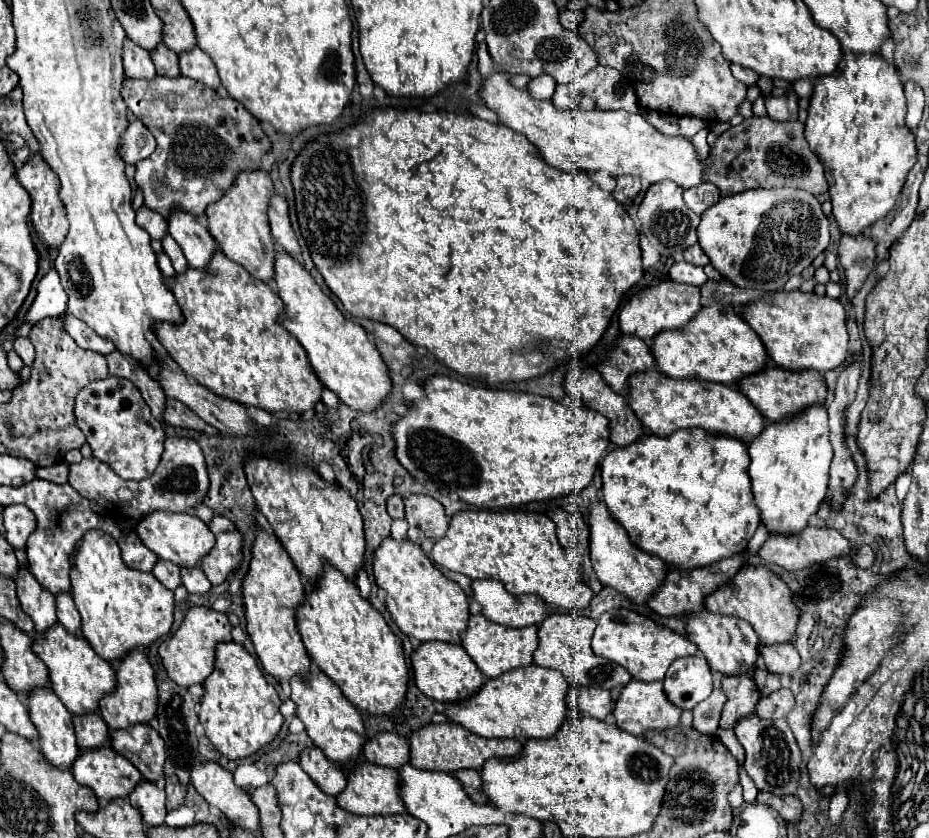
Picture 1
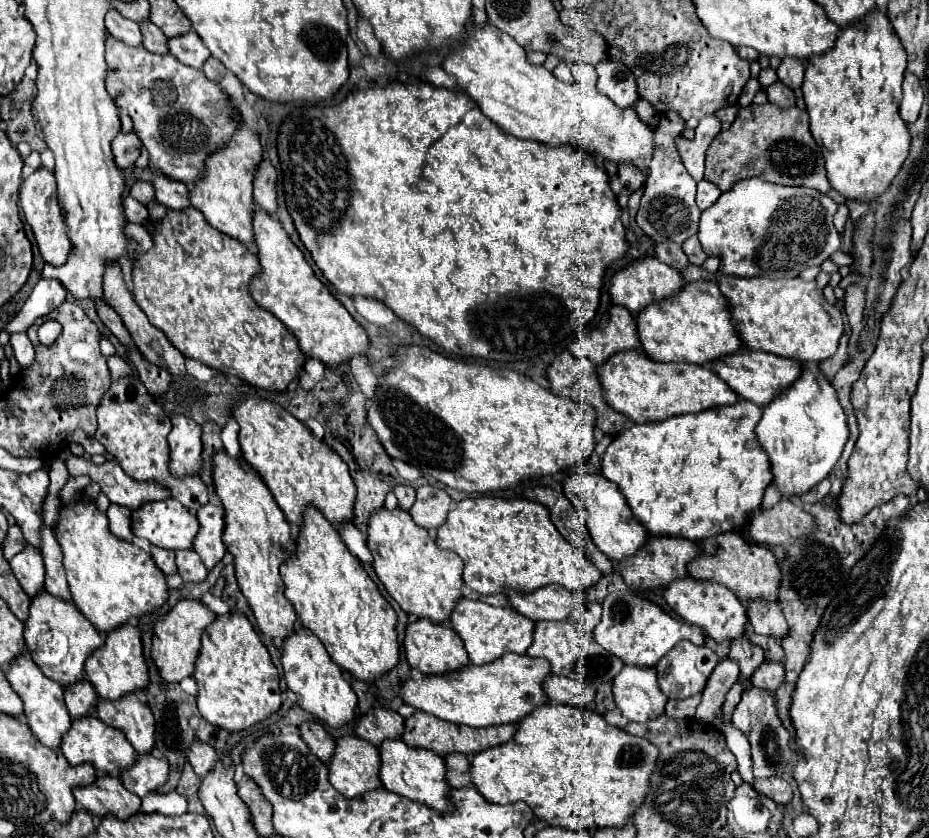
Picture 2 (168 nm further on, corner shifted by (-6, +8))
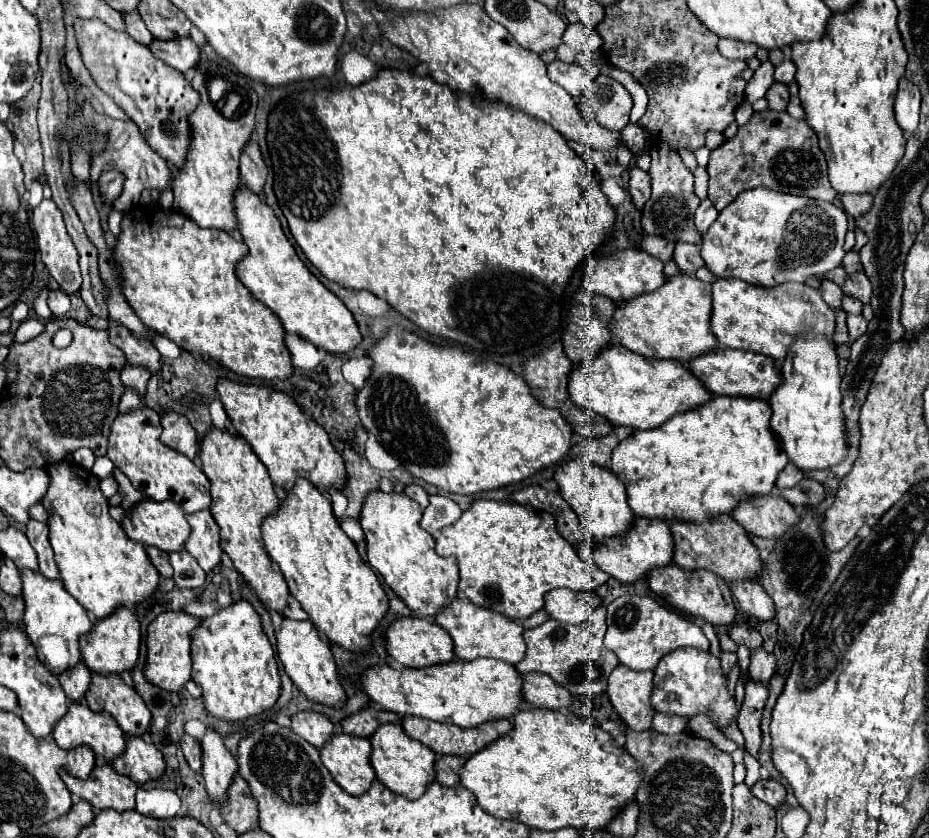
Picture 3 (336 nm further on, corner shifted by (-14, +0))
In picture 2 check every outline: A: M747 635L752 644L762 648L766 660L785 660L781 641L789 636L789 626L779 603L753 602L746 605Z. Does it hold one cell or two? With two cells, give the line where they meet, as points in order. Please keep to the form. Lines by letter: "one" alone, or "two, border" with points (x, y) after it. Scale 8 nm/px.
A: two, border (748, 623), (756, 634), (772, 637), (780, 643)

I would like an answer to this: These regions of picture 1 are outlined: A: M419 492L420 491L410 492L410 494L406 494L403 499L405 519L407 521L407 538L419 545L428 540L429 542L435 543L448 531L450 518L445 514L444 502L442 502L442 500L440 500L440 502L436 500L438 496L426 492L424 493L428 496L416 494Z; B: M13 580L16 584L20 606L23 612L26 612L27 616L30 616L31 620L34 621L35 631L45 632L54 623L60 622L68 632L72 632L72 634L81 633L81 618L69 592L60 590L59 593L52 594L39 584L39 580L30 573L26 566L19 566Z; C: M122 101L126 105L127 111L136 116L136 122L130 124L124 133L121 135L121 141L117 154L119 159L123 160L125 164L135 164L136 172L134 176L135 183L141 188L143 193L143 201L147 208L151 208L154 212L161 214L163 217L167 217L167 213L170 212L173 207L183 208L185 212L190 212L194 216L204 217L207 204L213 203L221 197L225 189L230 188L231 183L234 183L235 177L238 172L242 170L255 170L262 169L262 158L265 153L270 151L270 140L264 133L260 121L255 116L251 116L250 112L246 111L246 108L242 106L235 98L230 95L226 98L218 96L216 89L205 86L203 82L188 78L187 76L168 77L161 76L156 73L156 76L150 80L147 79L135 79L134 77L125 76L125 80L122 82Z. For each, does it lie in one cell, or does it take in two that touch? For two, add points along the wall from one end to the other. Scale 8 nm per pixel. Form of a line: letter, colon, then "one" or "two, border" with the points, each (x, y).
A: one
B: two, border (55, 594), (54, 614), (58, 621)
C: two, border (136, 120), (150, 132), (154, 139), (154, 148), (135, 165)

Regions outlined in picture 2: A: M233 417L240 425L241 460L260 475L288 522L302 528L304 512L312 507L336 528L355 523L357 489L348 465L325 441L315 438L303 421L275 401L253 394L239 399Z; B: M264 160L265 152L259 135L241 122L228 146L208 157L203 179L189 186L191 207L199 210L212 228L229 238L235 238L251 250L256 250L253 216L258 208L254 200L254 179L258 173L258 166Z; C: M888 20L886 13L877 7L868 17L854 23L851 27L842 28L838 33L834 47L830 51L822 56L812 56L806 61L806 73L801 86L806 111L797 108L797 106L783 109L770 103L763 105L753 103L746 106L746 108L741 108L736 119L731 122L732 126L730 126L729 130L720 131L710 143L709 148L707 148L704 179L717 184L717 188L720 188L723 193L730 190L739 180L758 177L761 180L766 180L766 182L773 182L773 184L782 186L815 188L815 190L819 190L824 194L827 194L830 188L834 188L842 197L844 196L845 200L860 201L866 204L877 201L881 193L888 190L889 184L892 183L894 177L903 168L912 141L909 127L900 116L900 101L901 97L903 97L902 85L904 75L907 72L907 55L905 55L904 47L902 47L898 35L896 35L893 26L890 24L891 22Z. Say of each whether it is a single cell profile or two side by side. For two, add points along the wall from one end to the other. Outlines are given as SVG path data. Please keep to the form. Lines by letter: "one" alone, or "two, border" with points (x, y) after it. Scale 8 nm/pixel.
A: one
B: one
C: two, border (806, 110), (809, 131), (821, 150), (827, 180), (831, 187)

